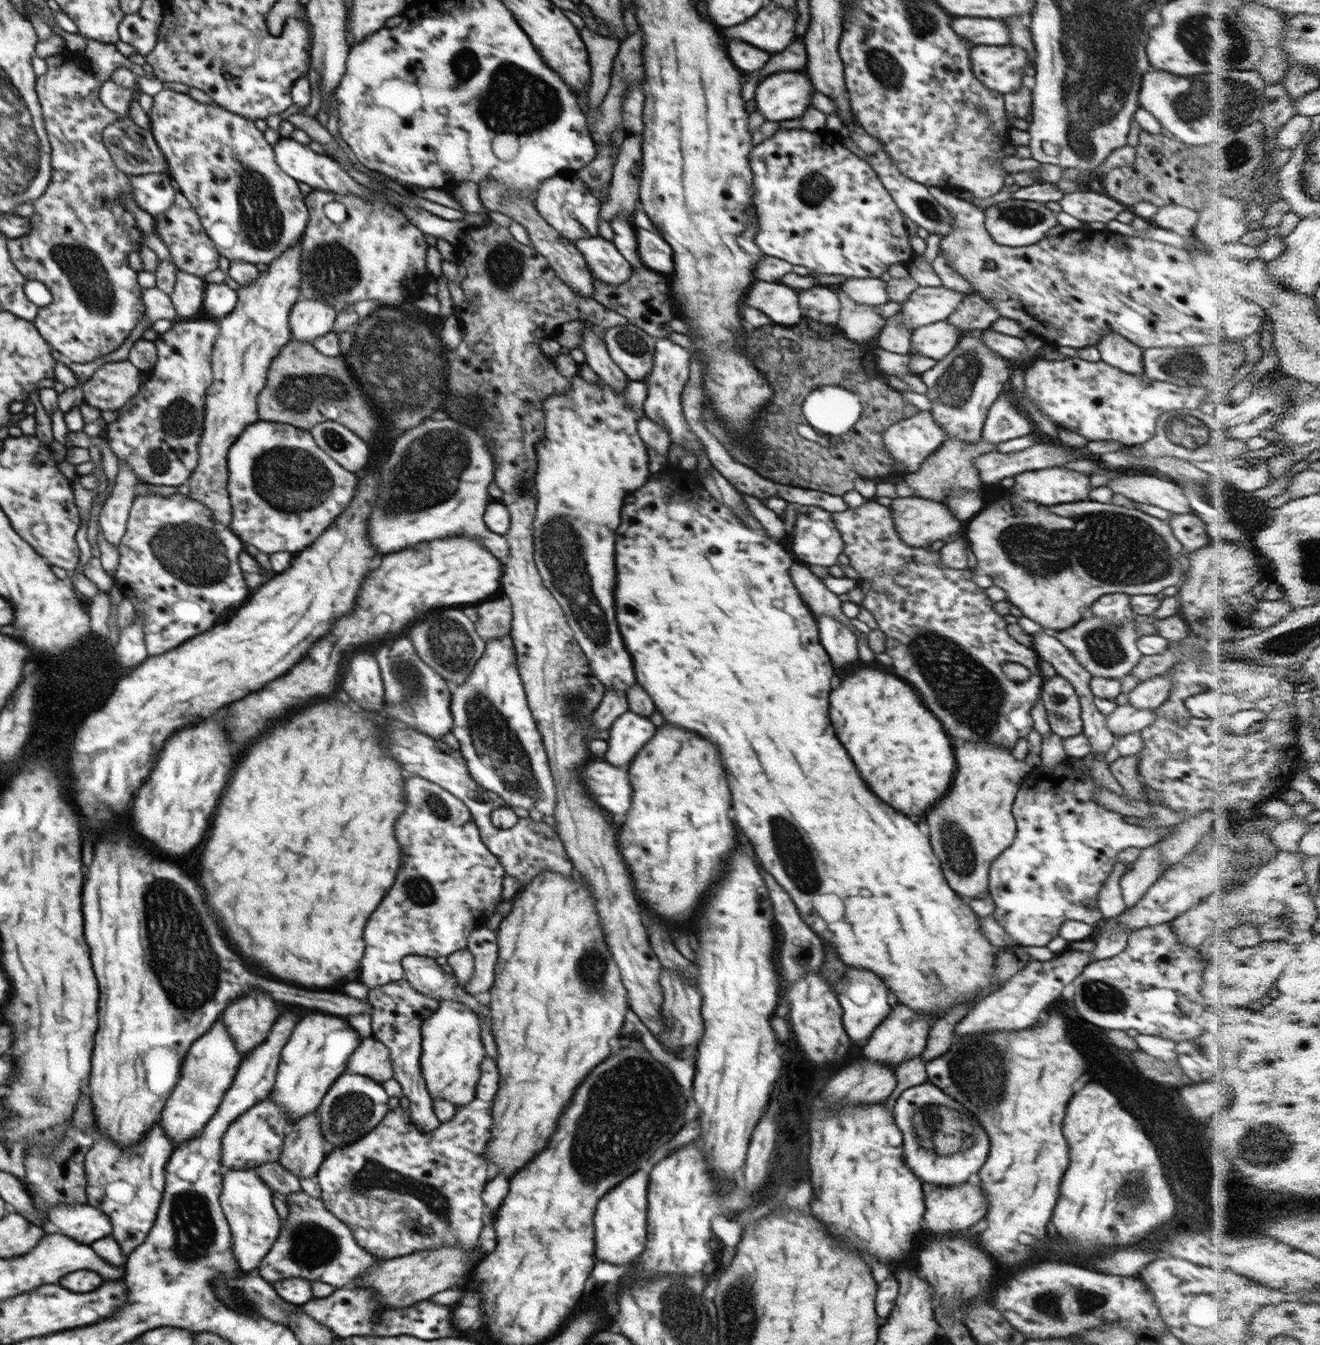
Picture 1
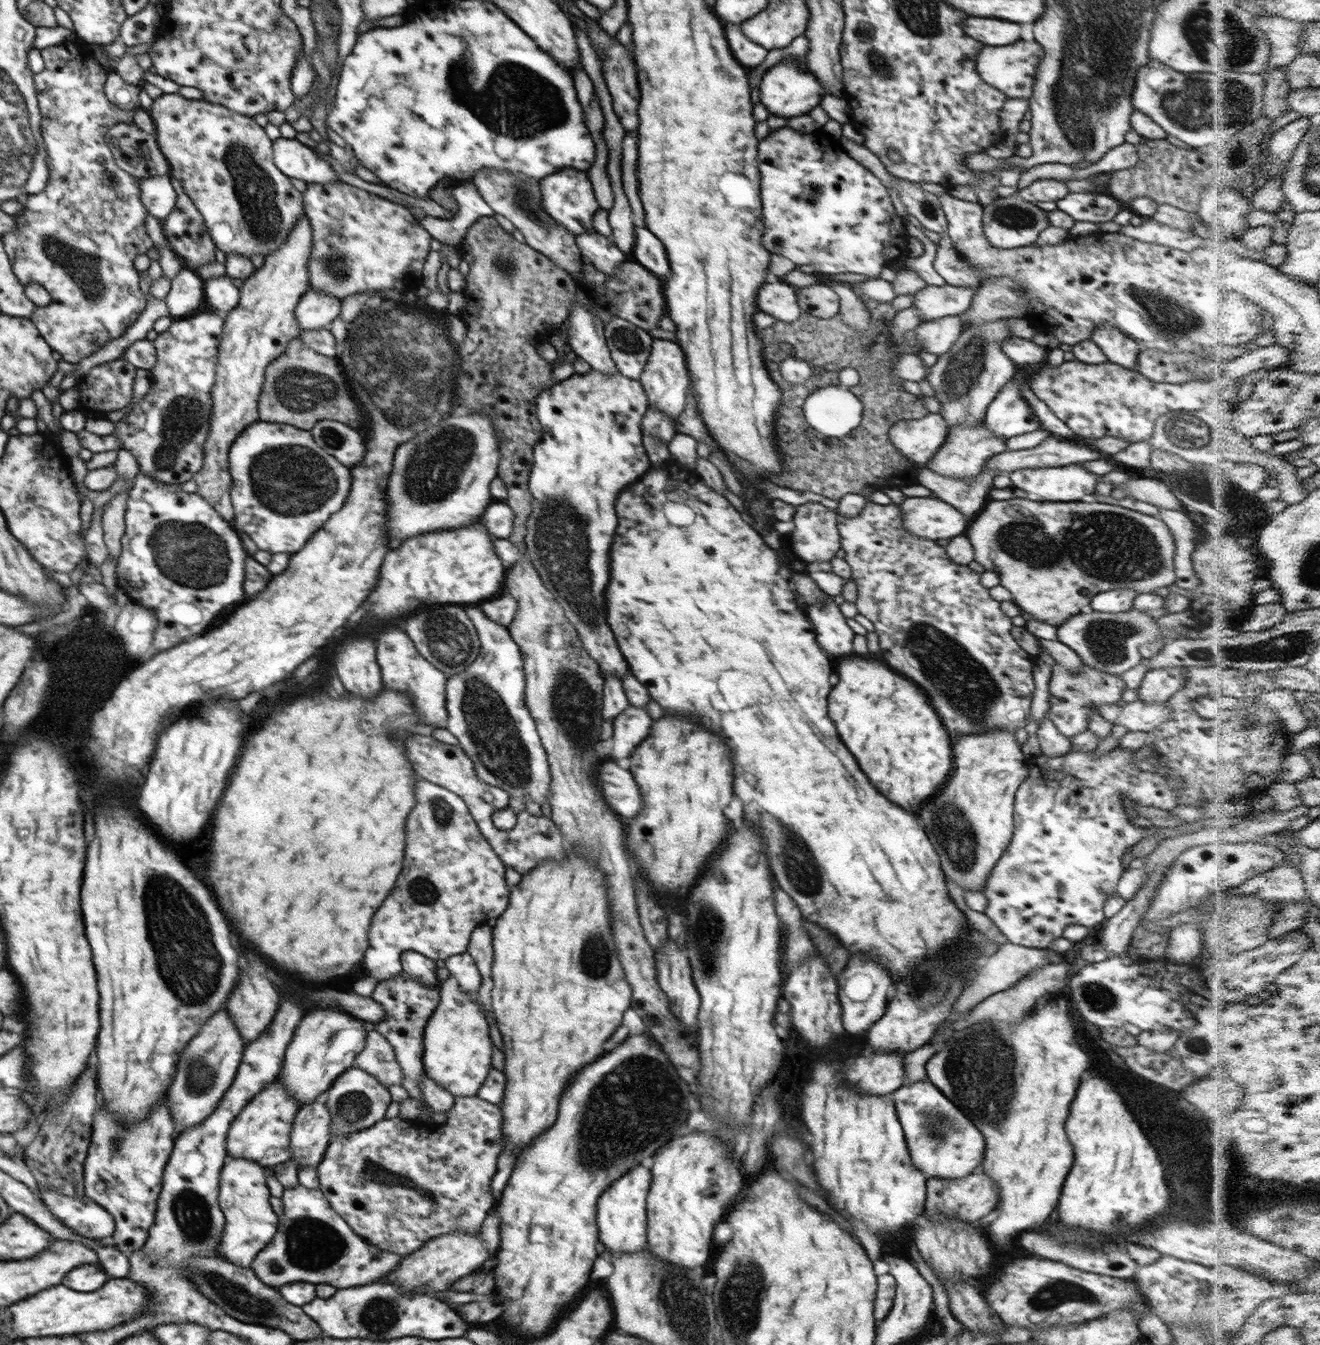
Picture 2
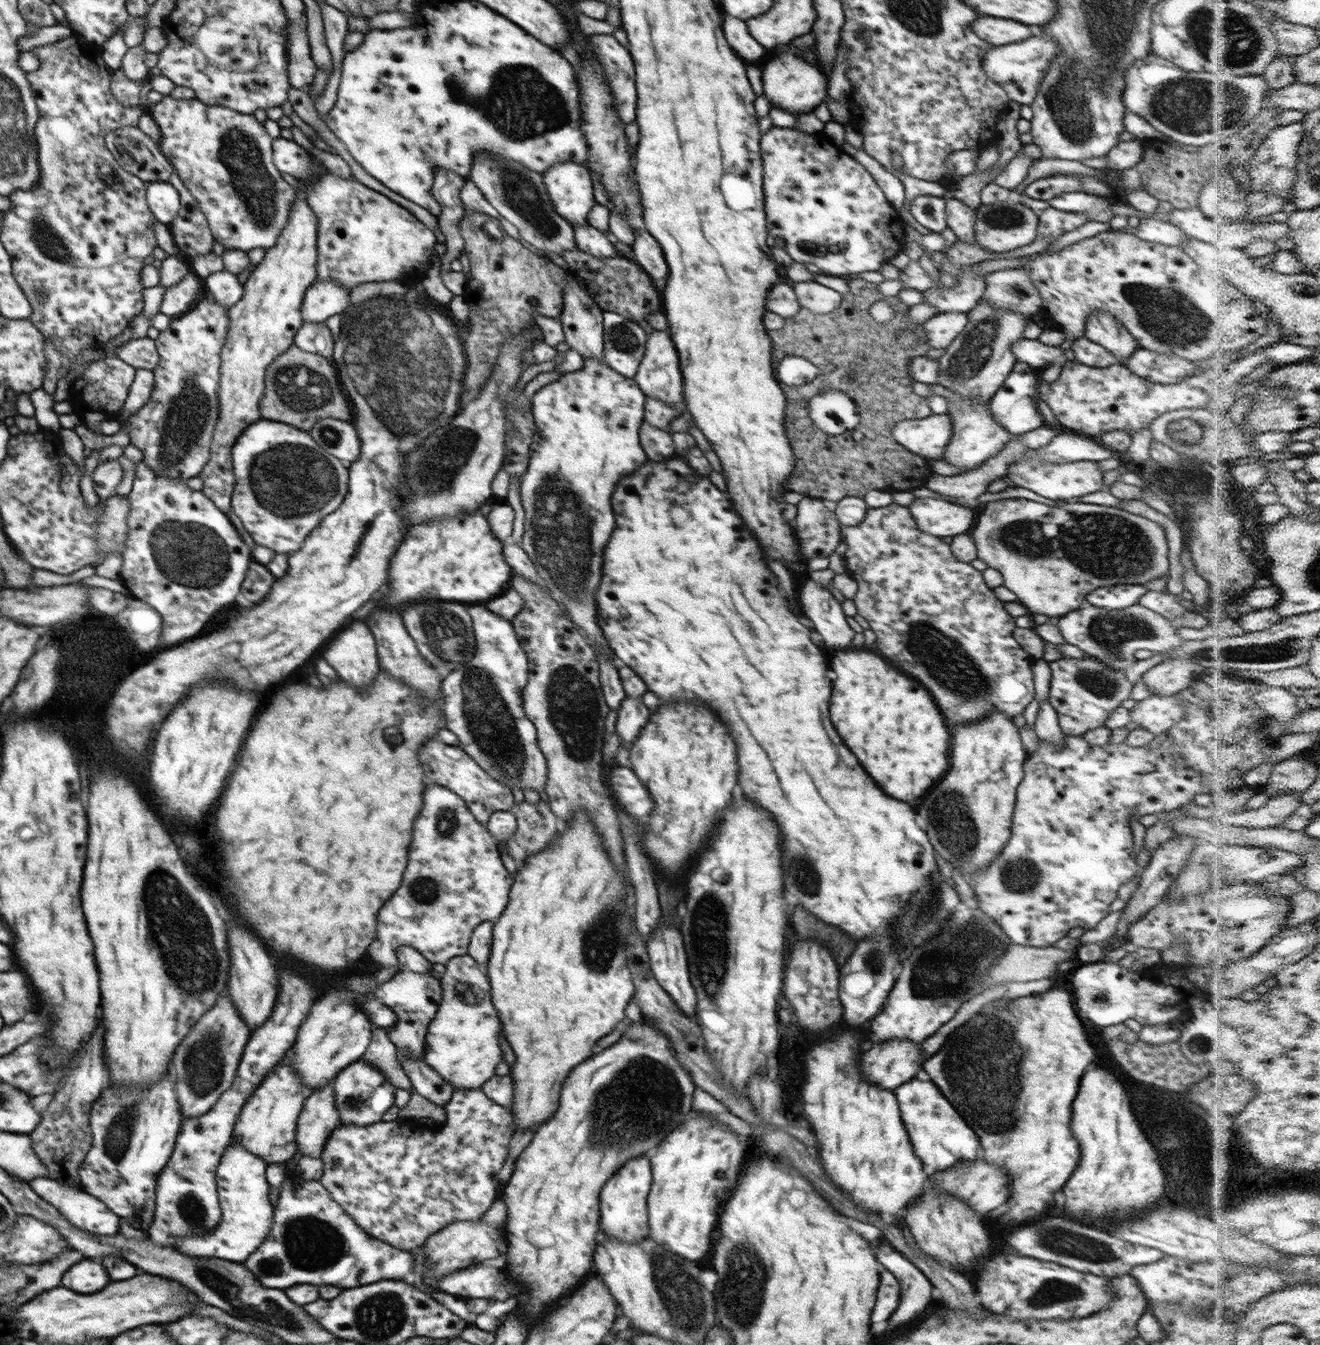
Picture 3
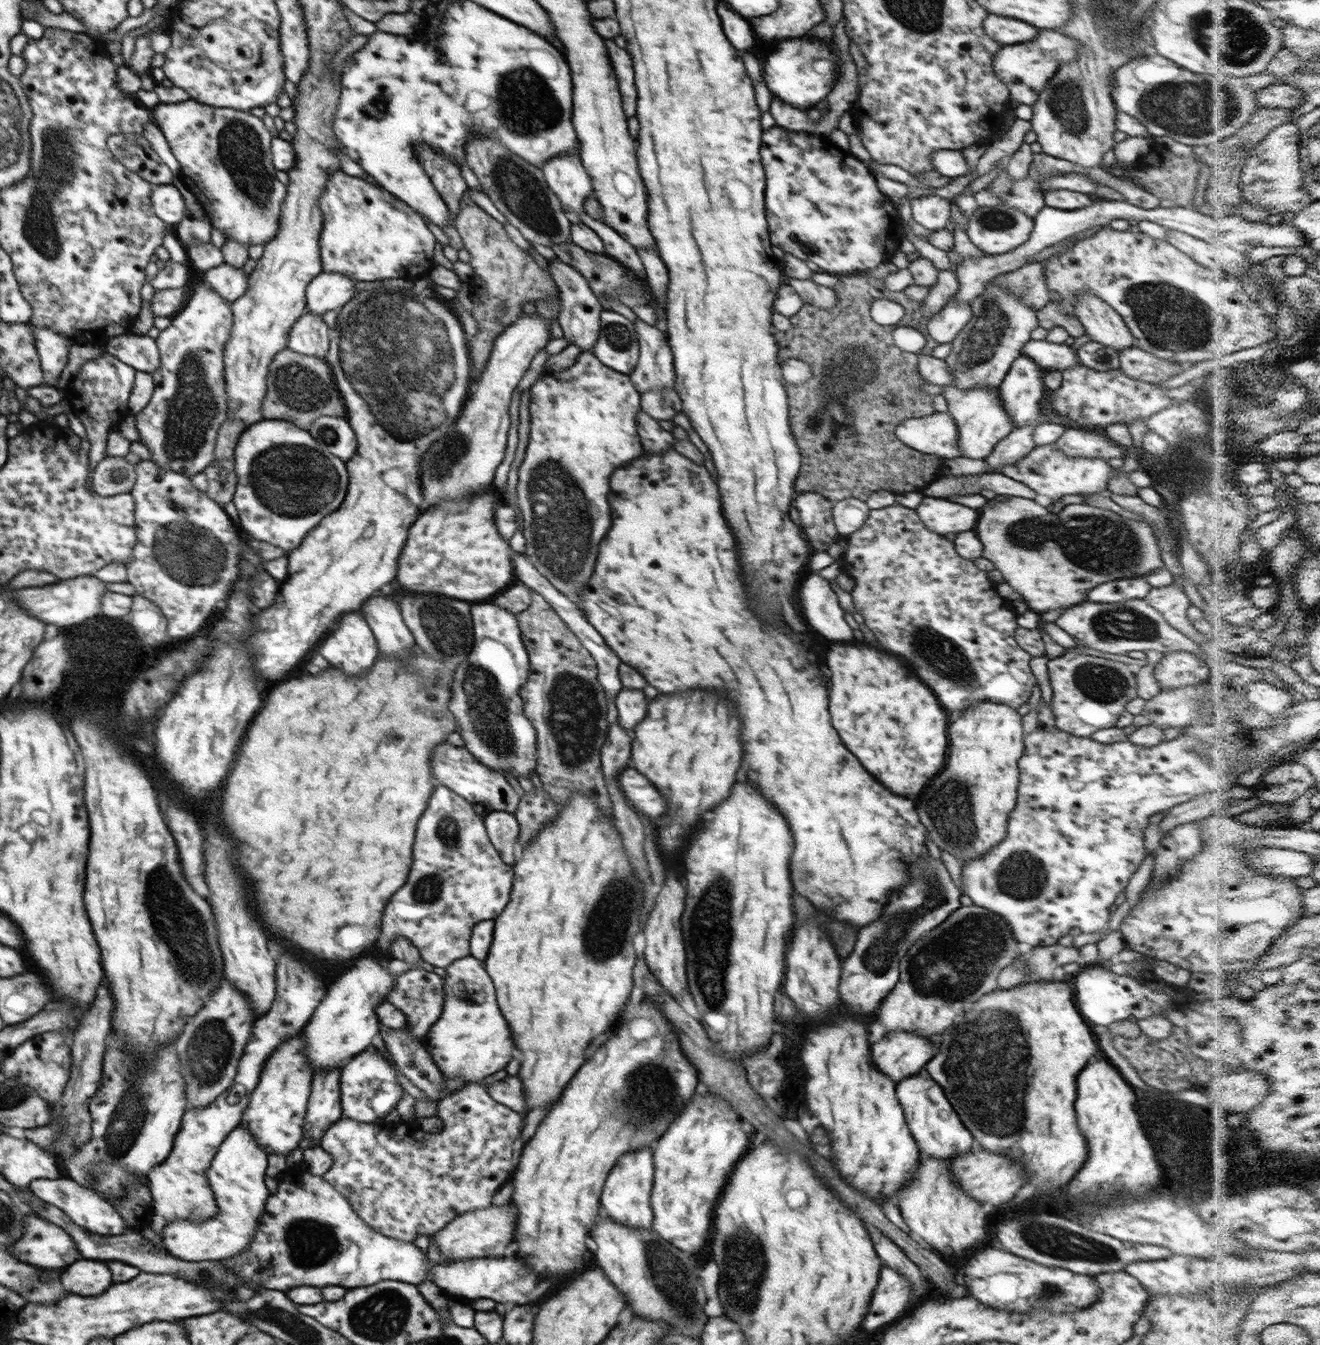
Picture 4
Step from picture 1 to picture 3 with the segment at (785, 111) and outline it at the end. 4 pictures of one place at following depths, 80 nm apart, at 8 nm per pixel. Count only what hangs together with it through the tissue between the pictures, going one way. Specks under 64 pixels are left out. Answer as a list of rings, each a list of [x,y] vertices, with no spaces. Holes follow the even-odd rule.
[[[814,46],[806,52],[787,48],[782,54],[774,55],[772,60],[761,64],[763,95],[772,102],[772,107],[777,106],[782,110],[800,114],[813,111],[825,101],[828,94],[828,74],[818,66],[815,55]]]

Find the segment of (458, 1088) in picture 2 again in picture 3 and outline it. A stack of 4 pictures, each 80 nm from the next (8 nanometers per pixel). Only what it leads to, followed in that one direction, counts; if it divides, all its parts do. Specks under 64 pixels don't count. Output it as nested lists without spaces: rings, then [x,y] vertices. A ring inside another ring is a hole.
[[[465,954],[451,958],[445,967],[440,979],[442,1001],[427,1028],[423,1059],[456,1091],[478,1090],[495,1075],[496,1062],[502,1060],[502,1050],[498,1048],[502,1024],[492,1006],[491,984],[481,964]],[[474,988],[485,995],[480,998],[472,993]]]

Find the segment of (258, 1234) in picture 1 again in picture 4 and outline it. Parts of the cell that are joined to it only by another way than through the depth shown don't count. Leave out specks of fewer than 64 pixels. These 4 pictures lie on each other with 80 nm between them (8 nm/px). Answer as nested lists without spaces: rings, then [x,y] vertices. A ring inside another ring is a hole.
[[[237,1126],[227,1137],[205,1172],[218,1205],[216,1216],[204,1222],[173,1220],[163,1230],[162,1246],[185,1261],[222,1261],[242,1254],[252,1242],[261,1220],[267,1198],[271,1195],[265,1183],[268,1154],[260,1148],[251,1132]]]

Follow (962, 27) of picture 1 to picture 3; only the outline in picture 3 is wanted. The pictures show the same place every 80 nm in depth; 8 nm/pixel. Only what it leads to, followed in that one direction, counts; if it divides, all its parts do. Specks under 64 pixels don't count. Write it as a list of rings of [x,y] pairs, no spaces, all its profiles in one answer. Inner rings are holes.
[[[992,16],[978,18],[971,24],[971,29],[981,40],[994,47],[1022,42],[1034,35],[1034,29],[1030,25]]]

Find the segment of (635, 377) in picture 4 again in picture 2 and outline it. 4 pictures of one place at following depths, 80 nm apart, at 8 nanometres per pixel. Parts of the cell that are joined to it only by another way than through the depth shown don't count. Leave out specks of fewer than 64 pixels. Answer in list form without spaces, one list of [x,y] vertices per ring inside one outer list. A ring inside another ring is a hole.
[[[654,338],[650,356],[639,381],[647,395],[649,408],[662,411],[664,415],[668,415],[672,419],[672,422],[676,421],[686,405],[687,389],[691,382],[691,376],[687,369],[687,358],[679,343]]]

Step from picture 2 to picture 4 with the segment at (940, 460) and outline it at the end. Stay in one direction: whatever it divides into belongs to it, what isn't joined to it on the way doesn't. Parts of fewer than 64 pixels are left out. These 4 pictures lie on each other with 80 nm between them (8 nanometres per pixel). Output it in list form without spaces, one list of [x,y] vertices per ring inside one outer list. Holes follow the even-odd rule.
[[[946,386],[942,390],[944,390],[942,396],[946,399],[948,413],[954,419],[959,432],[962,457],[984,460],[994,451],[996,444],[1006,438],[1014,428],[1010,415],[1004,408],[1004,401],[1000,401],[1000,388],[984,389],[984,386],[978,386],[976,389],[960,389]]]

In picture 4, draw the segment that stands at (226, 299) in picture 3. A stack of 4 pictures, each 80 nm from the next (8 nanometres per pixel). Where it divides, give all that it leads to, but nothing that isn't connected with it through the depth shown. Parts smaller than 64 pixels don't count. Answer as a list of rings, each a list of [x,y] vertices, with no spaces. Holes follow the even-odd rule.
[[[225,262],[205,271],[204,280],[230,305],[238,300],[248,288],[248,276],[242,268],[234,268]]]

